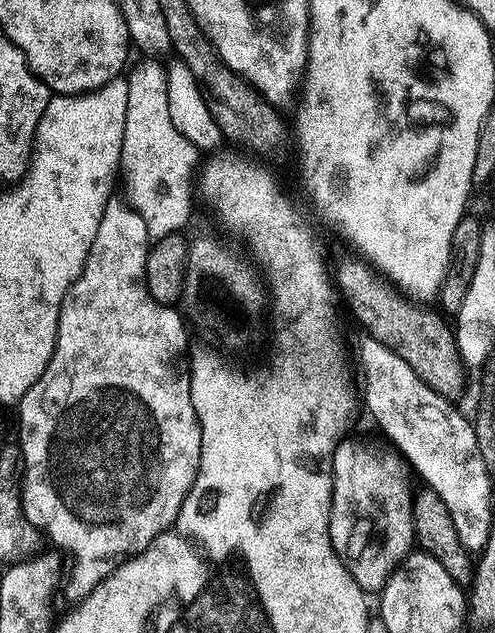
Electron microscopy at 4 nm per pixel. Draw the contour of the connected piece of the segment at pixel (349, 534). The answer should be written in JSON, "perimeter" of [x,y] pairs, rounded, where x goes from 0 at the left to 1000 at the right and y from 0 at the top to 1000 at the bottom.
{"perimeter":[[[713,706],[695,719],[695,711],[685,709],[673,719],[673,807],[665,812],[665,840],[669,842],[669,855],[677,874],[693,886],[693,893],[709,905],[709,912],[717,912],[717,918],[729,926],[731,934],[739,937],[768,937],[776,932],[778,923],[798,907],[798,904],[824,885],[830,872],[838,864],[840,817],[834,812],[834,799],[838,790],[838,771],[826,765],[828,739],[816,725],[800,711],[784,709],[776,712],[770,706]]]}

